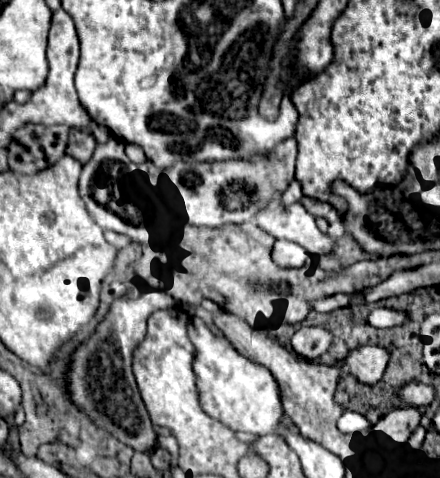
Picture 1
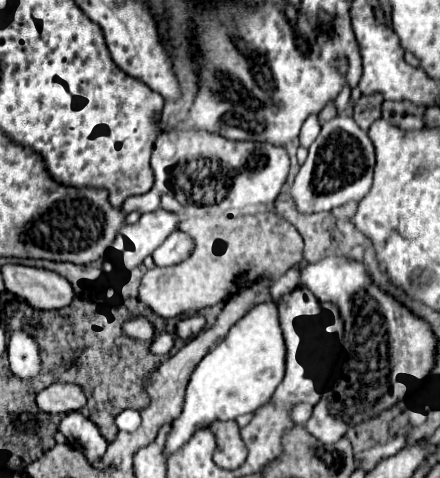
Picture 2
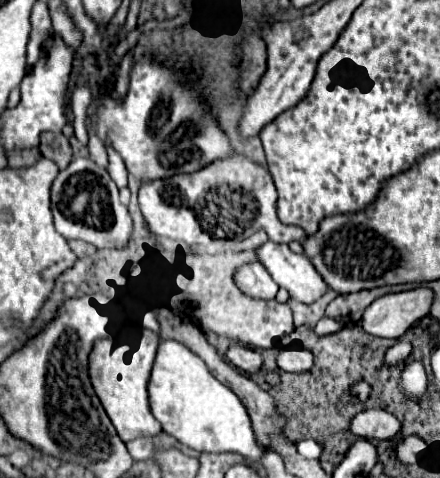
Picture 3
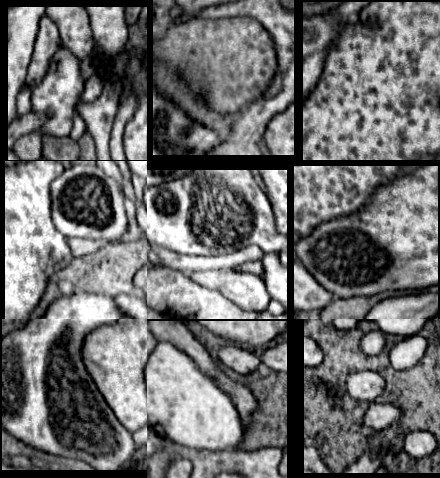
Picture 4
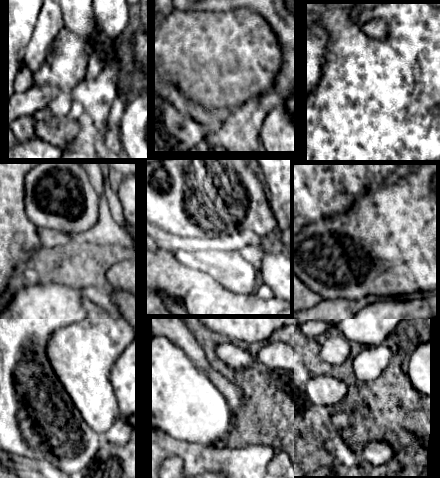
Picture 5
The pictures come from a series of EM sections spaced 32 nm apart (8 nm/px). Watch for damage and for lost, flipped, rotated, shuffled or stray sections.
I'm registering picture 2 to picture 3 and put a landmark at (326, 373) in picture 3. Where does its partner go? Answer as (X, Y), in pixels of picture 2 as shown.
(108, 344)

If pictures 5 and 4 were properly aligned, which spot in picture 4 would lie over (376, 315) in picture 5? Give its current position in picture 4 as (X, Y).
(392, 310)

